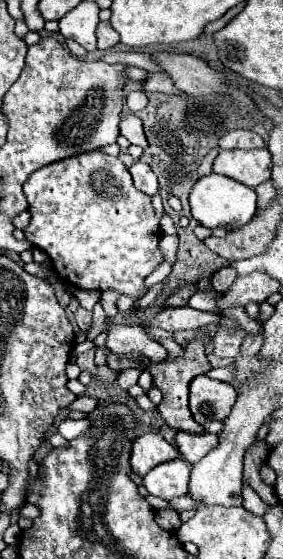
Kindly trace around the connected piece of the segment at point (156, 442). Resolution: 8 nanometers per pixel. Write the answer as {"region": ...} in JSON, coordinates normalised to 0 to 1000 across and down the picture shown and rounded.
{"region":[[[519,775],[470,789],[463,843],[477,850],[512,853],[527,839],[604,821],[625,821],[625,803],[611,803],[611,796],[590,792],[562,775]]]}

